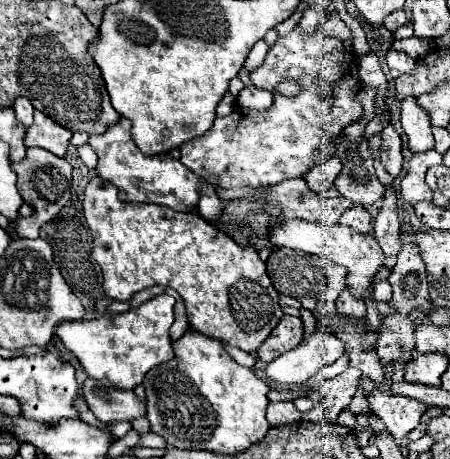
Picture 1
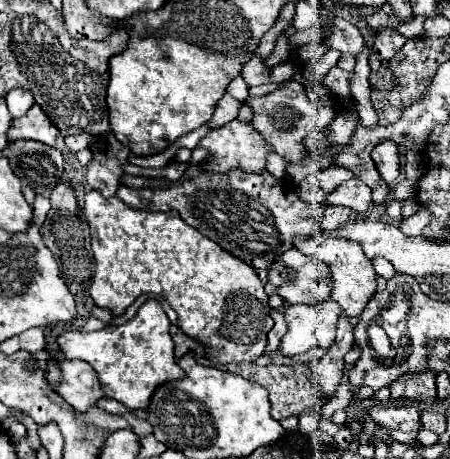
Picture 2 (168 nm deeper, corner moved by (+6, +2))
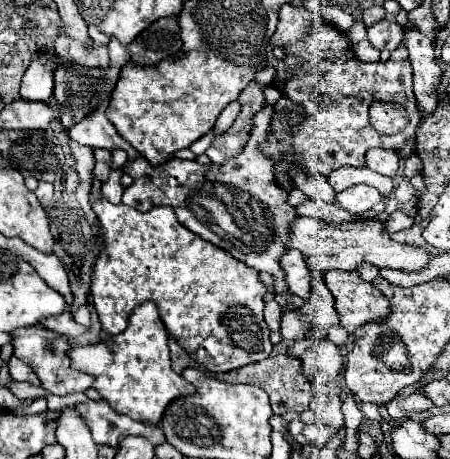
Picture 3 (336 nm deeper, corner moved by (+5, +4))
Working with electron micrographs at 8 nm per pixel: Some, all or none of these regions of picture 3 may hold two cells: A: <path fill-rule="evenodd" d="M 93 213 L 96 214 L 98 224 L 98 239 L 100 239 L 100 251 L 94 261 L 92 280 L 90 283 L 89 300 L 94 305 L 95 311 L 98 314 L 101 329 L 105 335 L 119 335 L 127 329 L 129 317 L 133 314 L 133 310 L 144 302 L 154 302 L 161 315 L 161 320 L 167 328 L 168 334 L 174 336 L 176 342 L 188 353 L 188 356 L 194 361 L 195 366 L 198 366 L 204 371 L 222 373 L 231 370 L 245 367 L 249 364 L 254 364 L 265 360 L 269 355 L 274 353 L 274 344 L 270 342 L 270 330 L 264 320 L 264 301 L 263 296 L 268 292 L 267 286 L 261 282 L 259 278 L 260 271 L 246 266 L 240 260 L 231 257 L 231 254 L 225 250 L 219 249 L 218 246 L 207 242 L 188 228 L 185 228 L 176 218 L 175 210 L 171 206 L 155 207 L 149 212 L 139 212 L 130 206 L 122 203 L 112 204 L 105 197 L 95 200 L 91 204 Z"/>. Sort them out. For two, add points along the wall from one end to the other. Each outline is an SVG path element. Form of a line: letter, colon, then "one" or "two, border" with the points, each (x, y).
A: one

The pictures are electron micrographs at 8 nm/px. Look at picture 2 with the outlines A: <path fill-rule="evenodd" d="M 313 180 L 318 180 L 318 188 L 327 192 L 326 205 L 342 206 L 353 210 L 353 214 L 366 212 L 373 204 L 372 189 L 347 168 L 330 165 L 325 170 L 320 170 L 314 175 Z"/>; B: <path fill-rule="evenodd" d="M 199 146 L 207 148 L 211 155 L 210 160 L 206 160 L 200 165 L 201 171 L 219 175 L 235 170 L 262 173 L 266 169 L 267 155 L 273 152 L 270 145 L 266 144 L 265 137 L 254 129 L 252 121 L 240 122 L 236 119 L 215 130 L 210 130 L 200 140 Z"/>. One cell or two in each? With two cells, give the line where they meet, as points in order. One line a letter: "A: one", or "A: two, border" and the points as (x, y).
A: two, border (355, 175), (346, 179), (328, 193)
B: one

